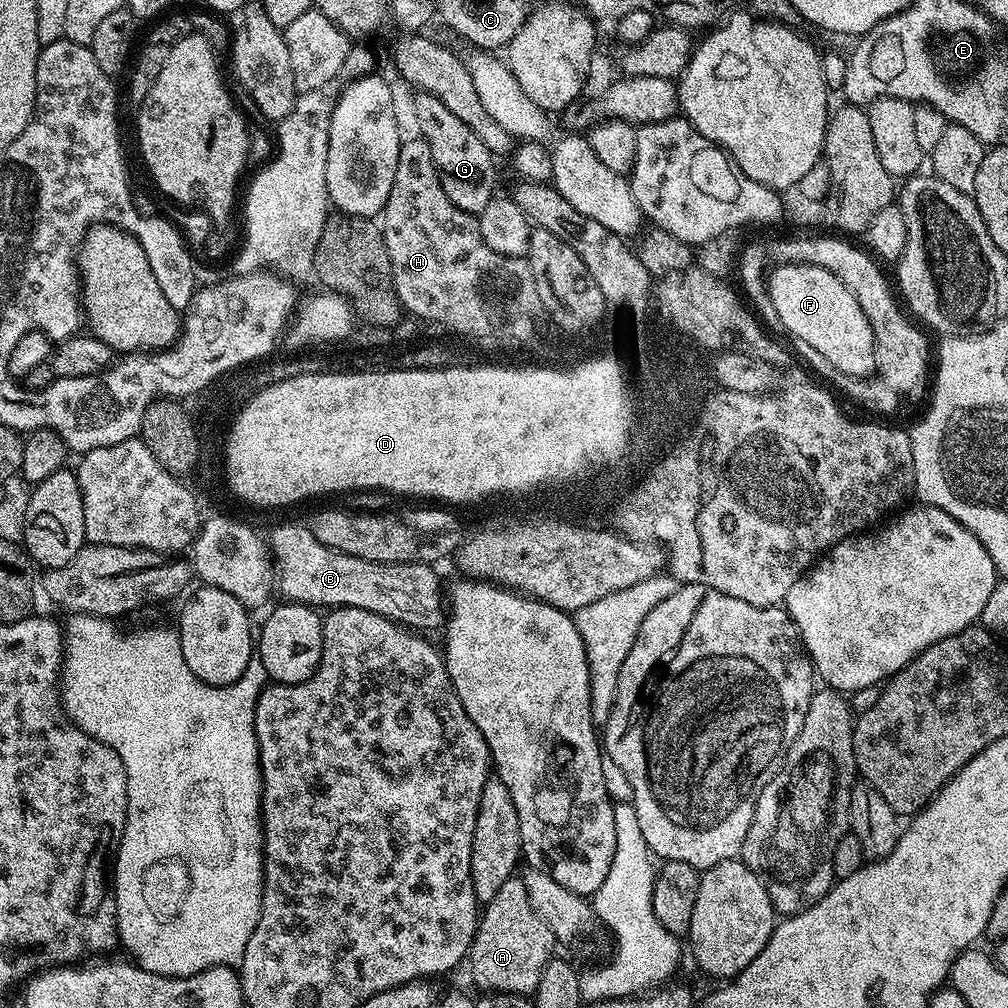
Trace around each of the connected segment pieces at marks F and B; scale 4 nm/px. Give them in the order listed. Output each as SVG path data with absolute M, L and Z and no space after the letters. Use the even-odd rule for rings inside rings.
M777 264L767 273L766 283L770 302L776 311L779 327L793 332L803 347L813 347L836 368L837 373L846 376L871 377L876 370L876 343L870 322L858 306L858 298L850 294L850 290L830 270L822 270L822 266L809 264Z
M280 524L270 535L270 551L274 561L274 572L278 577L278 588L285 592L289 601L333 608L361 608L370 610L379 616L386 616L398 624L413 630L424 628L439 629L442 624L440 604L442 608L442 588L436 577L436 568L430 564L375 564L366 558L354 558L350 554L342 554L314 538L311 527L300 524Z

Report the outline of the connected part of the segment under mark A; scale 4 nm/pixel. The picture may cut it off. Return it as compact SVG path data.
M520 878L502 882L498 894L483 905L476 921L476 933L470 949L472 980L485 993L509 992L519 996L532 994L542 978L544 967L558 948L551 926L538 918L530 906L530 897Z

